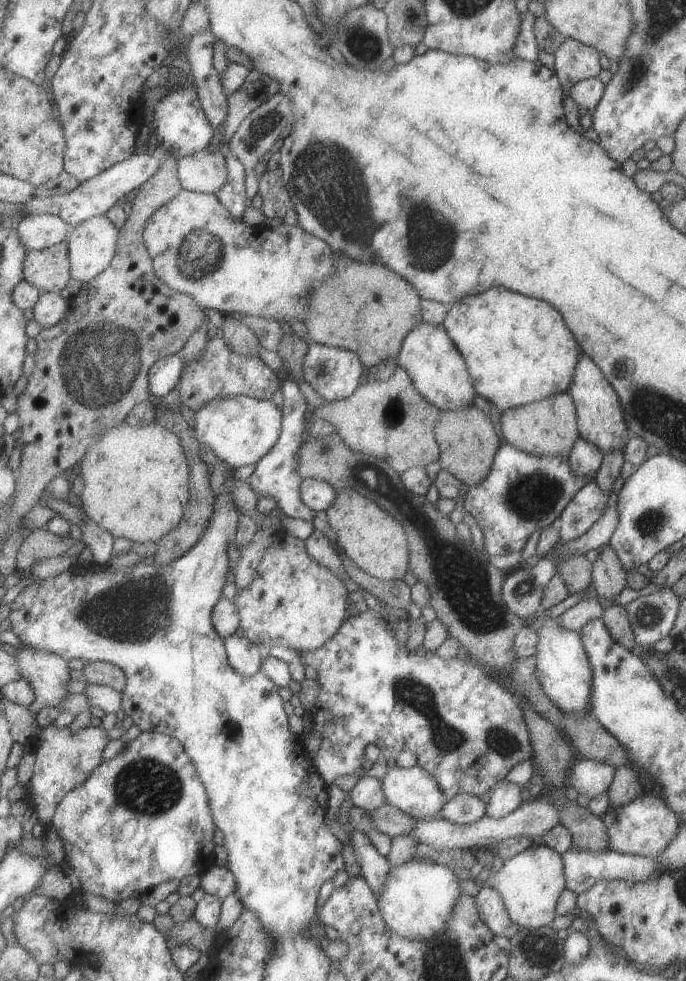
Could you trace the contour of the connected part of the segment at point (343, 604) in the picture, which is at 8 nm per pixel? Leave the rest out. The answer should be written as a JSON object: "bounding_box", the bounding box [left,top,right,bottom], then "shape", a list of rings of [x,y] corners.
{"bounding_box":[233,528,350,652],"shape":[[[283,528],[275,536],[275,542],[271,544],[271,548],[267,550],[253,584],[247,590],[237,590],[233,599],[239,606],[241,627],[249,640],[271,648],[287,646],[298,652],[301,650],[307,652],[307,650],[317,650],[325,646],[339,632],[339,628],[347,620],[349,596],[350,592],[343,580],[333,570],[313,560],[306,540],[288,534]]]}

